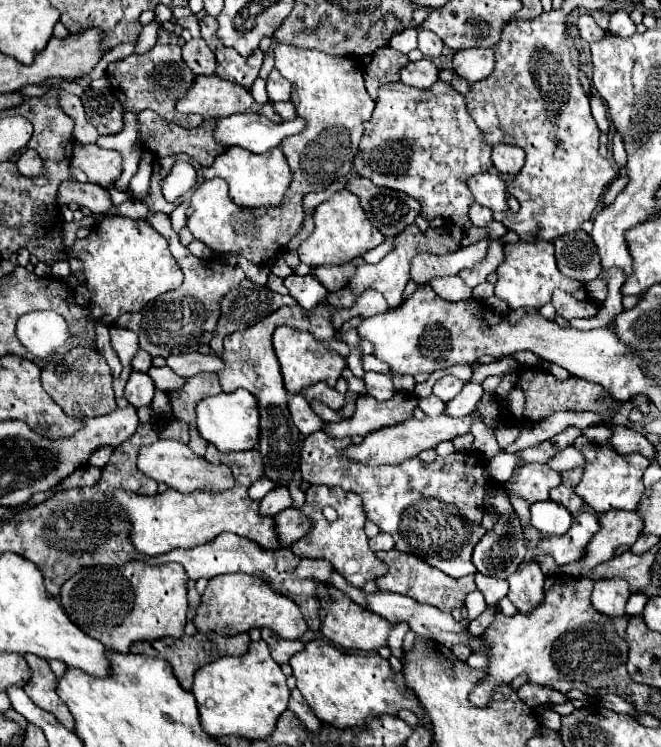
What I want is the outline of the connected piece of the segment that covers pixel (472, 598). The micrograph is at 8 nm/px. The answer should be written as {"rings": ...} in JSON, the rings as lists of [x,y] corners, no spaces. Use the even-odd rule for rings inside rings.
{"rings":[[[479,590],[469,593],[465,599],[465,607],[468,612],[468,619],[473,621],[487,607],[484,596]]]}

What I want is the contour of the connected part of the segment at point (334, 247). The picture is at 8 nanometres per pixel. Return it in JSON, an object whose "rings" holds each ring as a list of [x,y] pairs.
{"rings":[[[342,189],[338,193],[332,195],[332,199],[328,199],[326,203],[320,203],[314,211],[314,223],[316,229],[314,233],[298,247],[298,255],[300,261],[316,267],[316,265],[344,265],[348,261],[352,261],[354,257],[378,247],[380,243],[386,241],[386,237],[382,233],[376,233],[372,223],[368,221],[364,209],[360,207],[360,199]]]}

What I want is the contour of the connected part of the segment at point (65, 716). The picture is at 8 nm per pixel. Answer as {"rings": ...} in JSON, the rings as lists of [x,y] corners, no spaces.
{"rings":[[[26,655],[26,663],[32,669],[32,677],[28,681],[28,687],[24,687],[26,695],[44,711],[54,713],[54,717],[66,727],[66,729],[74,729],[74,719],[72,713],[68,711],[66,703],[58,697],[56,693],[56,685],[58,679],[56,675],[50,671],[50,665],[46,659],[40,659],[36,655]]]}

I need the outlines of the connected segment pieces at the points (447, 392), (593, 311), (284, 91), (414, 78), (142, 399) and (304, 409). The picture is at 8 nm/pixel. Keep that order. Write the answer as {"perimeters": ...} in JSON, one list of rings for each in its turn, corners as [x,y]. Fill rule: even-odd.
{"perimeters":[[[[446,375],[446,377],[442,377],[442,379],[438,379],[436,383],[434,383],[434,395],[438,397],[438,399],[442,399],[444,403],[446,401],[450,401],[450,399],[454,399],[460,391],[462,391],[462,387],[464,387],[464,383],[458,379],[458,377],[454,377],[454,375]]],[[[560,289],[552,293],[552,305],[556,307],[556,313],[562,317],[594,317],[600,311],[600,305],[596,305],[596,301],[578,301]]],[[[276,69],[270,71],[270,77],[266,81],[268,87],[268,97],[270,101],[290,101],[290,85],[284,77],[280,77],[280,73]]],[[[422,59],[418,63],[410,61],[406,67],[400,69],[400,81],[416,89],[428,89],[432,83],[438,81],[438,69],[430,59]]],[[[132,371],[126,389],[124,389],[124,397],[128,399],[130,405],[136,407],[150,407],[152,405],[152,397],[154,397],[154,381],[148,373],[140,373],[140,371]]],[[[294,395],[288,403],[288,409],[292,413],[294,425],[298,427],[298,431],[302,435],[310,435],[314,431],[322,431],[326,427],[326,423],[312,411],[312,407],[308,403],[304,403],[304,397]]]]}

